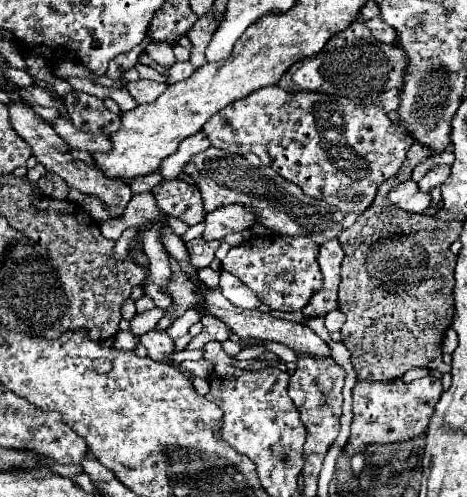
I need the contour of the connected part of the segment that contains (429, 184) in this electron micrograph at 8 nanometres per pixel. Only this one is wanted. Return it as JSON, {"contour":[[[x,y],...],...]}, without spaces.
{"contour":[[[434,166],[434,168],[418,182],[418,188],[420,188],[420,192],[432,192],[432,190],[434,190],[436,186],[440,186],[448,176],[450,176],[448,166]]]}

